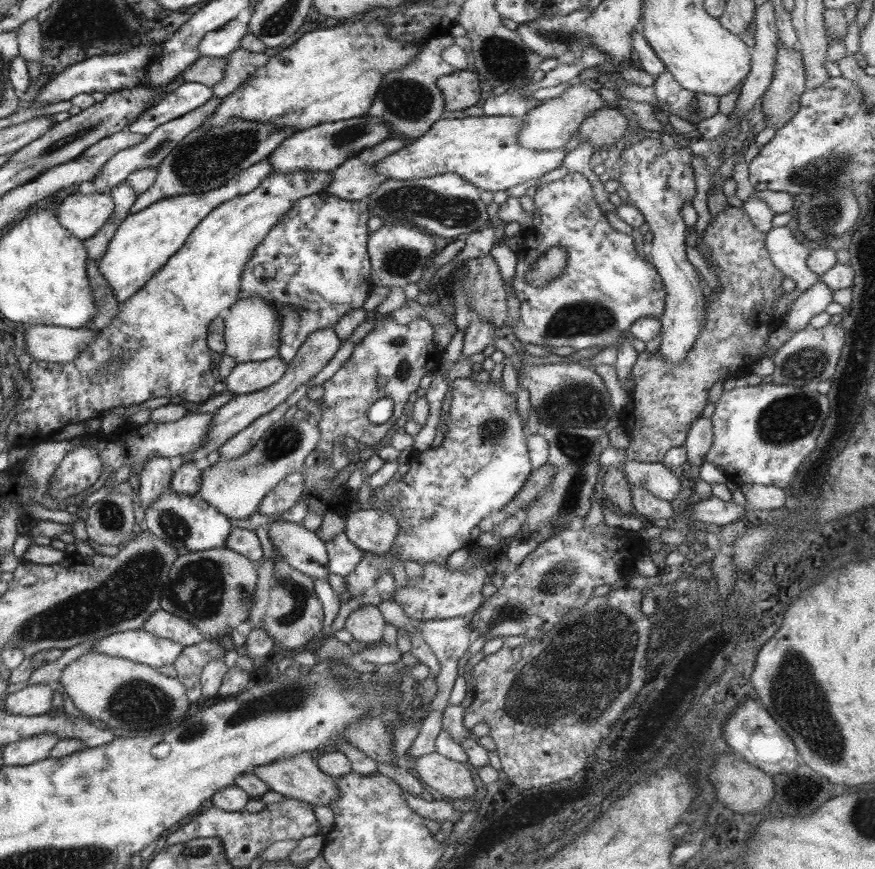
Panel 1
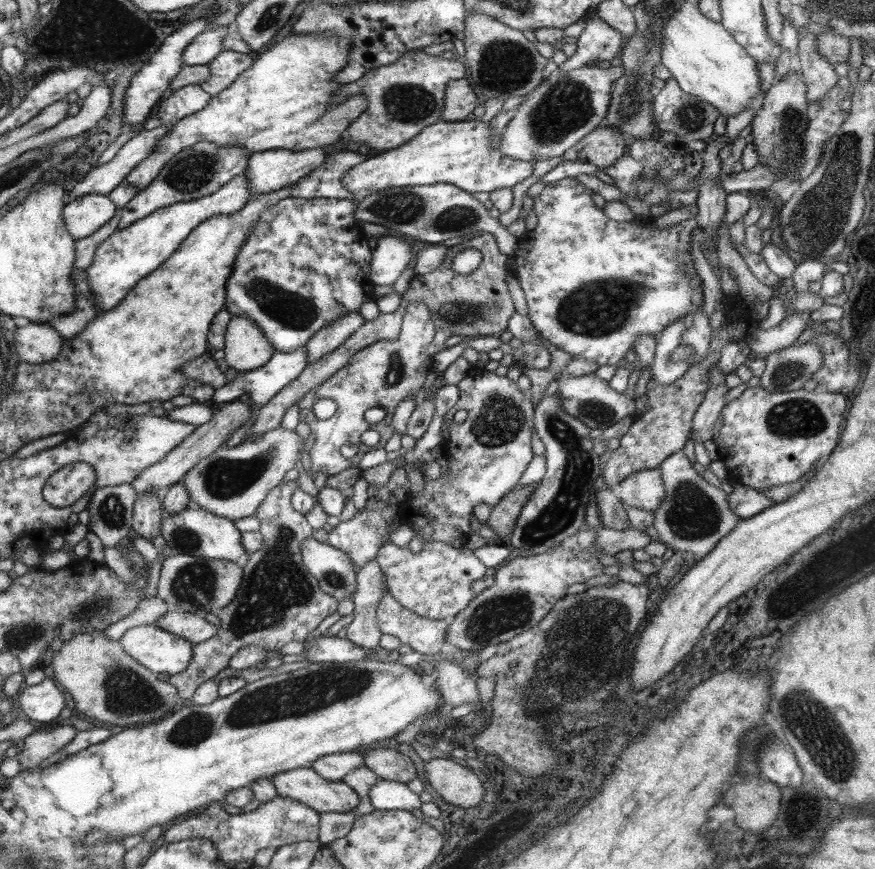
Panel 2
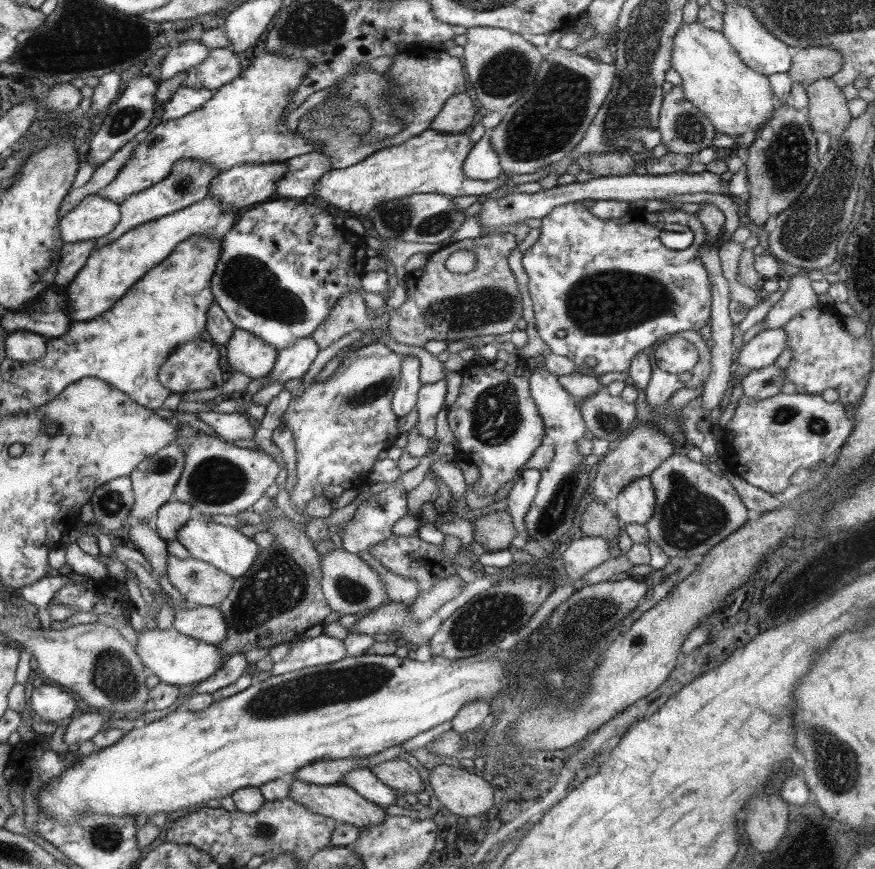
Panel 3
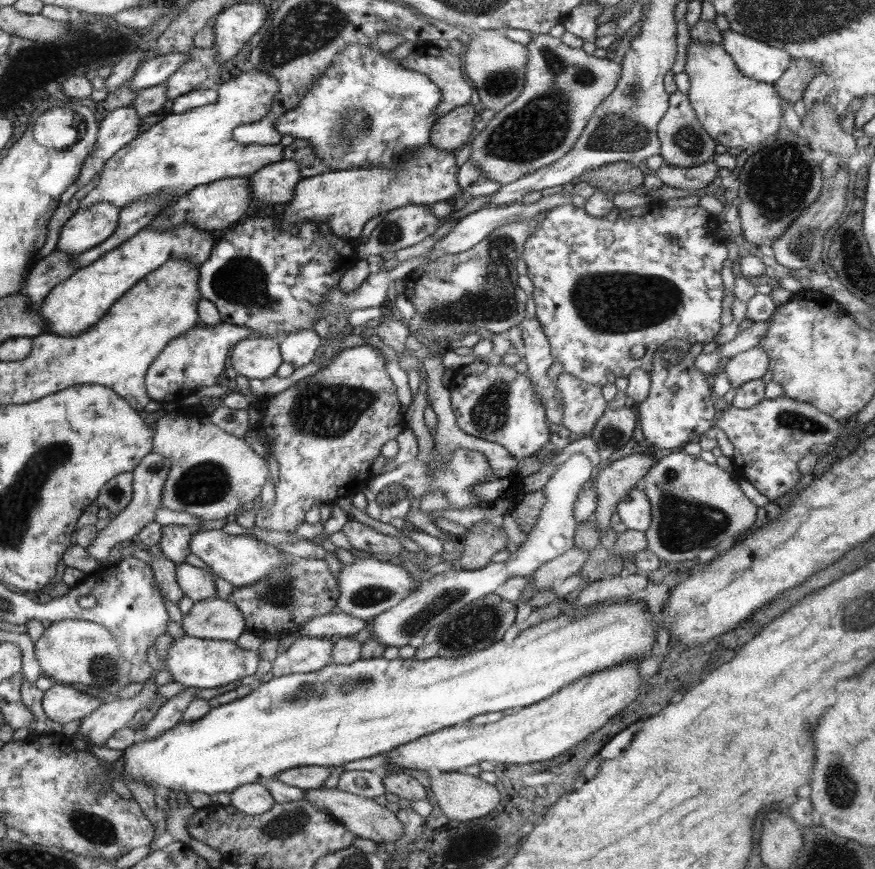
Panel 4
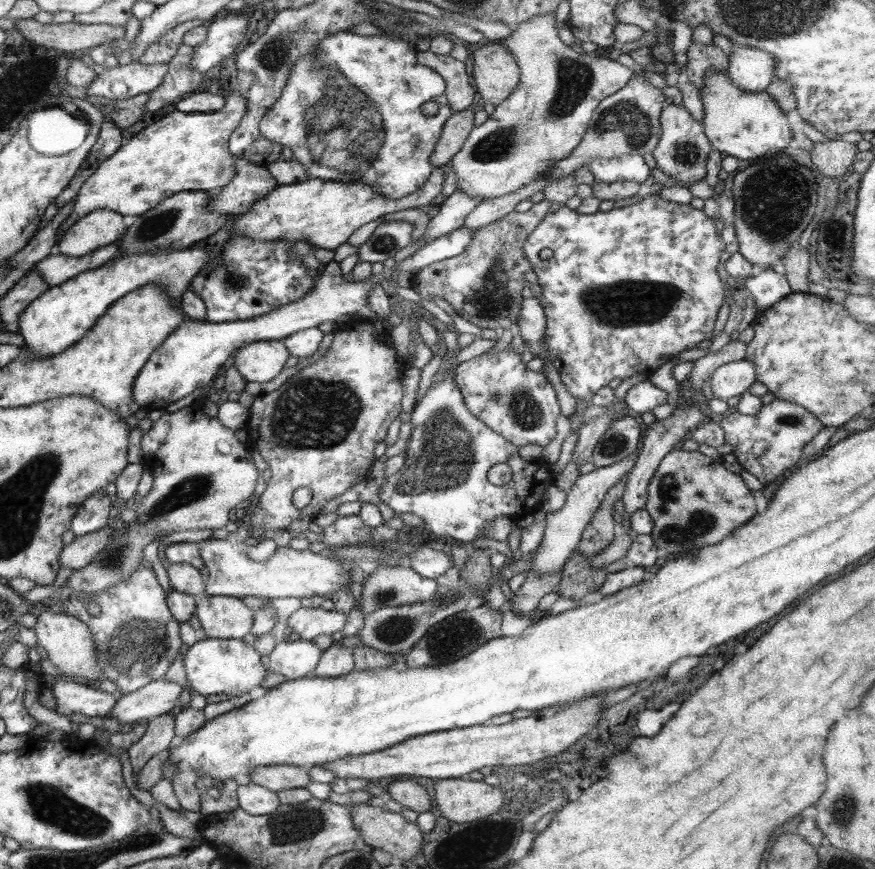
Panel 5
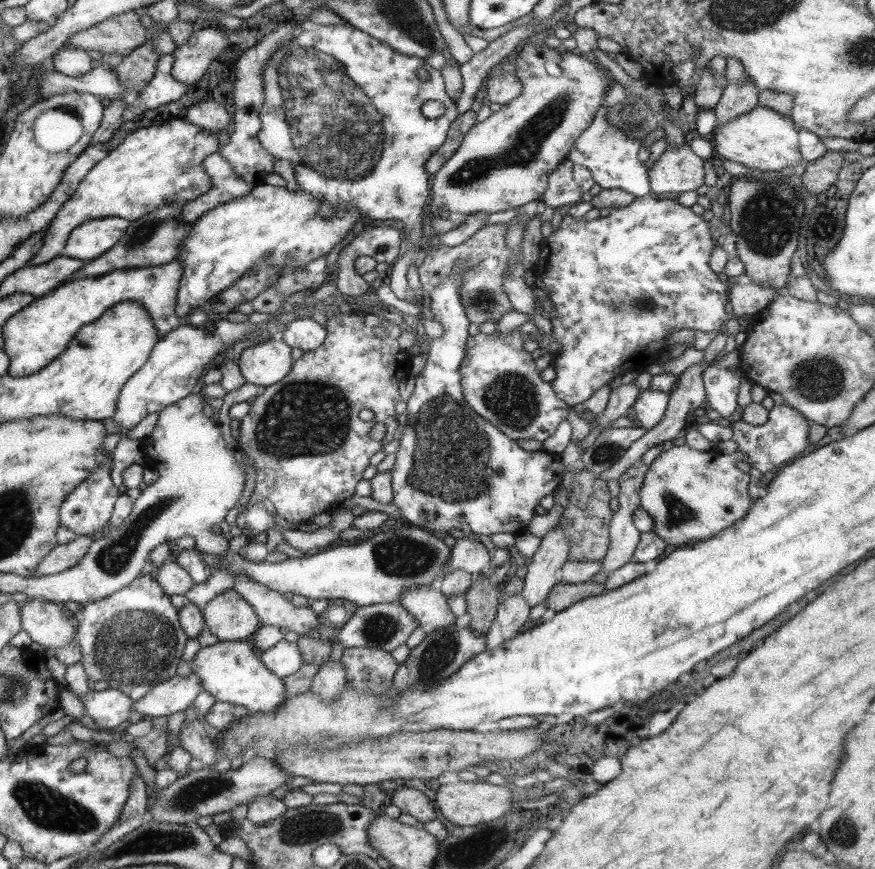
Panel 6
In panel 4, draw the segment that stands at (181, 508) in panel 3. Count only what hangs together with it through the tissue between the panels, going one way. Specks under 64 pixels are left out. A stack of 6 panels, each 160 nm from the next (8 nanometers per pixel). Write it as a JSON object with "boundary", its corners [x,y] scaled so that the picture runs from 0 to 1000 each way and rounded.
{"boundary":[[[191,604],[185,606],[185,616],[182,623],[185,635],[202,649],[210,648],[217,636],[216,626],[221,611],[215,604]]]}

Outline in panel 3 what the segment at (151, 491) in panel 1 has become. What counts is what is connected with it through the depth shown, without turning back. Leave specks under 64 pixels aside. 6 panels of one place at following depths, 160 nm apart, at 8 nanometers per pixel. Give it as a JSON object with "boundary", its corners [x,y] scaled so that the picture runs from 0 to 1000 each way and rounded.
{"boundary":[[[162,600],[151,602],[146,609],[146,616],[154,626],[154,631],[166,640],[171,654],[181,664],[189,661],[193,636],[190,632],[190,621],[179,613],[179,610],[174,610],[169,600]]]}

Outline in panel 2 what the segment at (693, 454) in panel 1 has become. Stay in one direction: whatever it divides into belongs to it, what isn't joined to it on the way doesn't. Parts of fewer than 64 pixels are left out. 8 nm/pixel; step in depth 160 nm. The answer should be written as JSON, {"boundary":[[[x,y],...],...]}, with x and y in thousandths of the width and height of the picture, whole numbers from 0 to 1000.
{"boundary":[[[825,441],[825,443],[821,443],[821,445],[814,448],[810,446],[806,452],[806,457],[802,461],[802,465],[799,465],[798,472],[792,479],[790,499],[787,502],[792,504],[794,512],[806,512],[810,514],[811,506],[815,503],[815,497],[817,497],[816,486],[821,483],[821,479],[823,479],[824,472],[830,465],[830,457],[827,456],[827,451],[830,451],[830,449],[831,444],[829,443],[829,441]]]}

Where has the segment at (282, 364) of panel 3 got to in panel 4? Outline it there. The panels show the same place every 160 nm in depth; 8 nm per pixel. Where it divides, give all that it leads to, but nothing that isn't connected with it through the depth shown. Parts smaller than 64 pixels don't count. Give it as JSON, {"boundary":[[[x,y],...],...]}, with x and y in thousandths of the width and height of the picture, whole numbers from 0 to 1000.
{"boundary":[[[345,380],[329,384],[319,396],[323,415],[331,417],[336,423],[350,421],[366,406],[369,394],[359,380]]]}

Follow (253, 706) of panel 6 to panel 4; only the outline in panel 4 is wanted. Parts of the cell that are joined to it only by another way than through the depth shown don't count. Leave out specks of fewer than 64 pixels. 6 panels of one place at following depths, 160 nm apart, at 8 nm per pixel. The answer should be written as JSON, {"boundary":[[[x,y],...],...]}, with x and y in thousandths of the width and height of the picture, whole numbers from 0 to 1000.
{"boundary":[[[209,731],[200,734],[190,750],[190,771],[194,772],[198,785],[203,785],[213,791],[226,793],[251,792],[277,783],[286,778],[291,780],[295,763],[297,762],[296,749],[279,748],[270,742],[270,738],[263,736],[235,736]]]}

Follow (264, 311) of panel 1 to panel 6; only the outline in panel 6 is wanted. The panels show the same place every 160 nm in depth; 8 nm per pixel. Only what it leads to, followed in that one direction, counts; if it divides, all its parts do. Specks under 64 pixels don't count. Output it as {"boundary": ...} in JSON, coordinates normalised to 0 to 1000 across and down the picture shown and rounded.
{"boundary":[[[309,390],[305,394],[286,398],[279,402],[274,409],[273,425],[282,440],[293,442],[297,446],[315,443],[333,428],[334,421],[336,421],[336,413],[331,410],[333,403],[334,399],[322,390],[320,392]]]}

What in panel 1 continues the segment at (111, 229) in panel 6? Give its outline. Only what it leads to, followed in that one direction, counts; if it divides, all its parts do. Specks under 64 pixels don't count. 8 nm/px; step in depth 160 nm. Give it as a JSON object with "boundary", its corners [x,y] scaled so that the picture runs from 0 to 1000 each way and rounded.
{"boundary":[[[83,222],[63,239],[67,255],[86,270],[98,277],[113,269],[130,249],[130,230],[122,222]]]}

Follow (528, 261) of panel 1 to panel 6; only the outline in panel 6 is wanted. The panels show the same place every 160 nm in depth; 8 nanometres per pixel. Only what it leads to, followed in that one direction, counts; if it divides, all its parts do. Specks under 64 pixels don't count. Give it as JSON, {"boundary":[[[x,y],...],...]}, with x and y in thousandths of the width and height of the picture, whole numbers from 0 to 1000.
{"boundary":[[[746,224],[726,229],[720,237],[713,237],[699,242],[693,251],[681,251],[667,253],[654,251],[645,243],[640,262],[631,267],[619,280],[617,298],[613,301],[609,313],[619,320],[622,331],[627,336],[631,345],[631,358],[629,369],[631,369],[631,389],[633,394],[640,394],[642,402],[633,409],[631,421],[634,423],[635,435],[630,440],[635,453],[650,465],[651,468],[658,467],[672,460],[685,446],[696,442],[702,435],[710,433],[718,427],[733,428],[738,426],[744,418],[753,411],[759,399],[759,391],[762,389],[763,381],[768,379],[789,379],[792,381],[816,382],[827,376],[829,371],[838,366],[833,357],[832,334],[834,325],[825,316],[818,315],[811,308],[811,295],[819,278],[811,268],[810,255],[803,253],[803,249],[793,246],[784,235],[779,236],[770,230],[753,230]]]}

